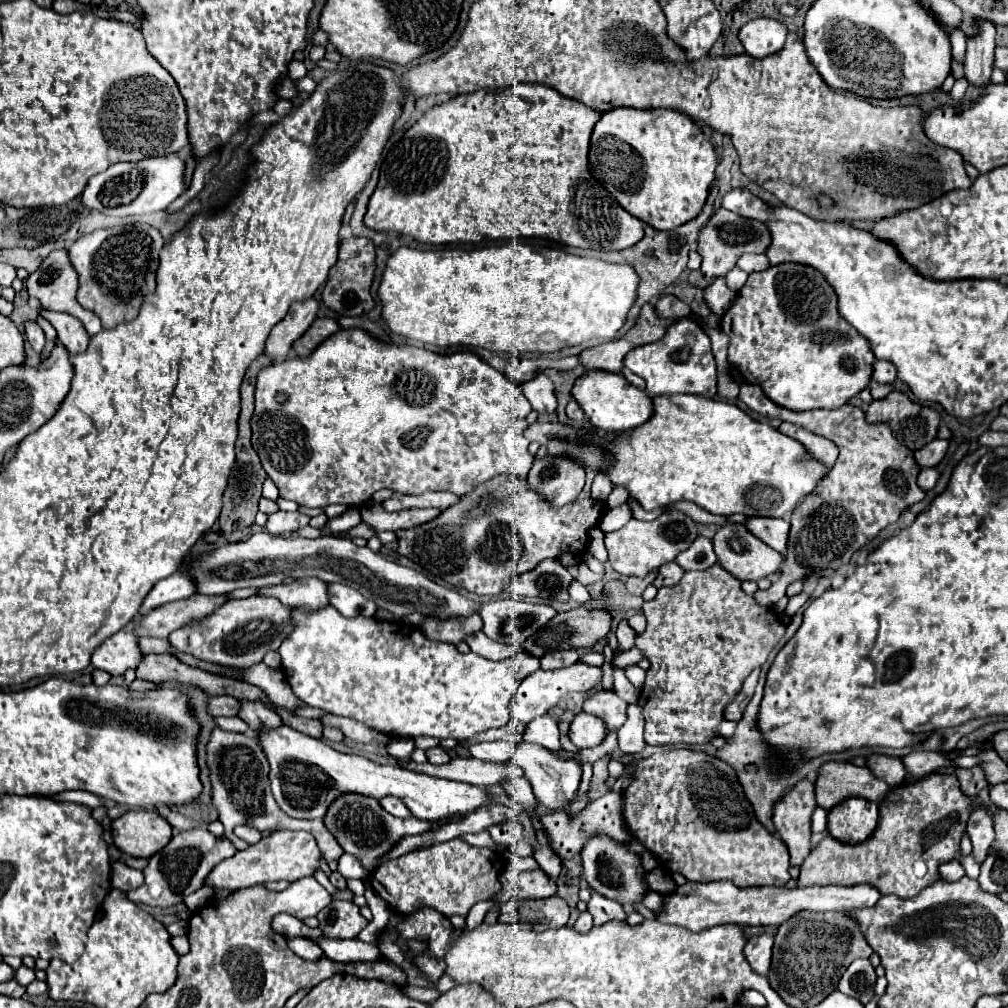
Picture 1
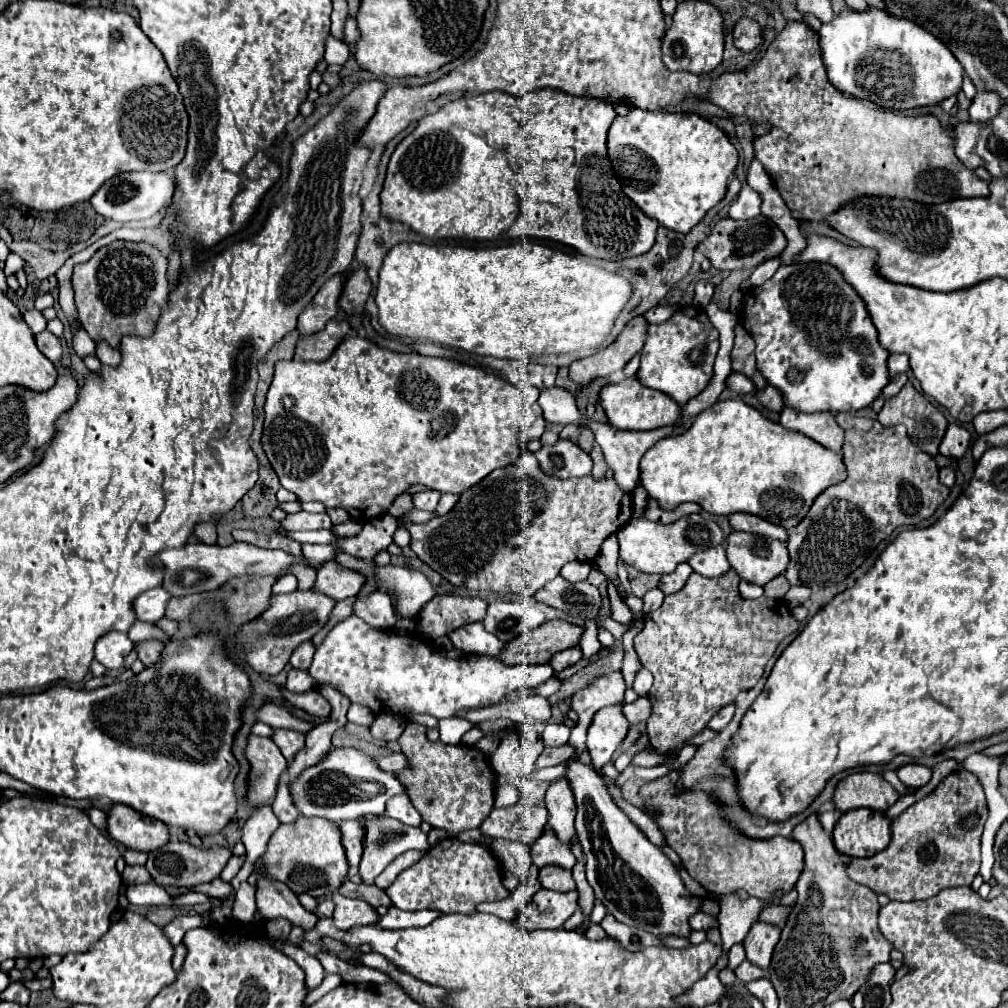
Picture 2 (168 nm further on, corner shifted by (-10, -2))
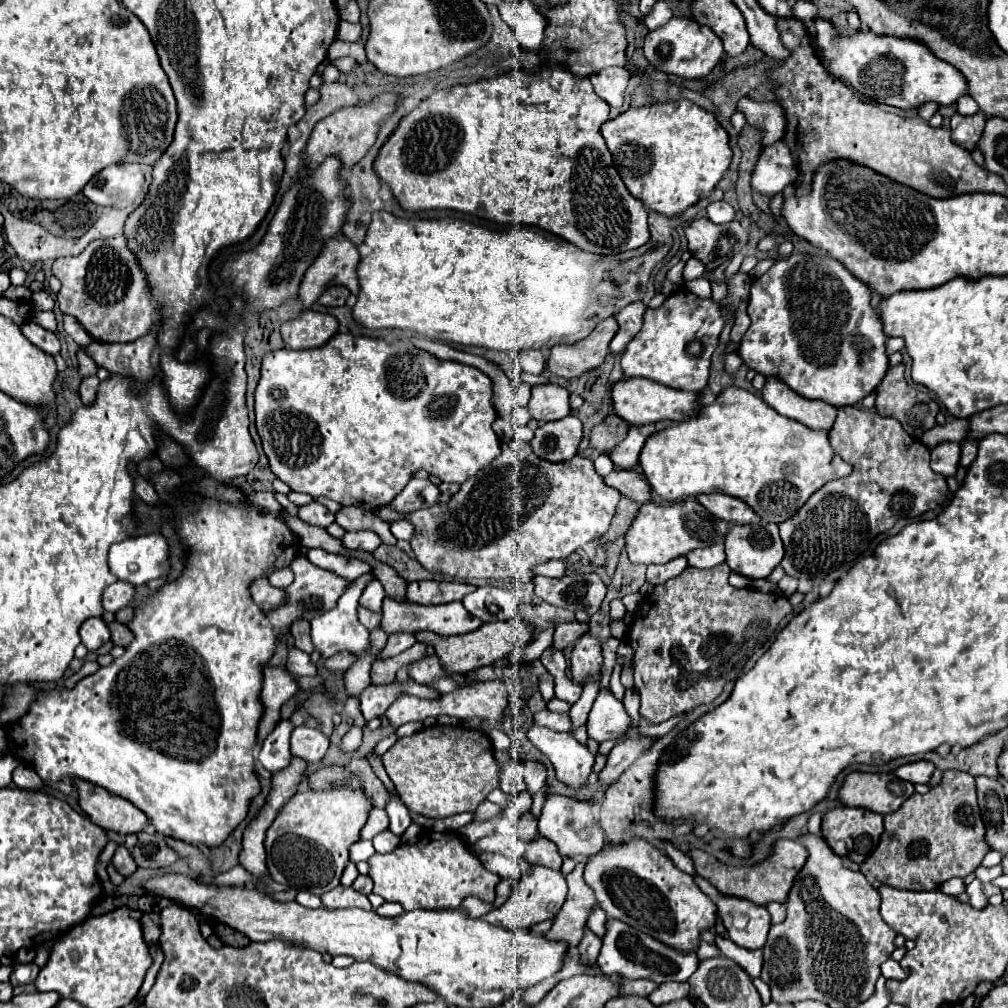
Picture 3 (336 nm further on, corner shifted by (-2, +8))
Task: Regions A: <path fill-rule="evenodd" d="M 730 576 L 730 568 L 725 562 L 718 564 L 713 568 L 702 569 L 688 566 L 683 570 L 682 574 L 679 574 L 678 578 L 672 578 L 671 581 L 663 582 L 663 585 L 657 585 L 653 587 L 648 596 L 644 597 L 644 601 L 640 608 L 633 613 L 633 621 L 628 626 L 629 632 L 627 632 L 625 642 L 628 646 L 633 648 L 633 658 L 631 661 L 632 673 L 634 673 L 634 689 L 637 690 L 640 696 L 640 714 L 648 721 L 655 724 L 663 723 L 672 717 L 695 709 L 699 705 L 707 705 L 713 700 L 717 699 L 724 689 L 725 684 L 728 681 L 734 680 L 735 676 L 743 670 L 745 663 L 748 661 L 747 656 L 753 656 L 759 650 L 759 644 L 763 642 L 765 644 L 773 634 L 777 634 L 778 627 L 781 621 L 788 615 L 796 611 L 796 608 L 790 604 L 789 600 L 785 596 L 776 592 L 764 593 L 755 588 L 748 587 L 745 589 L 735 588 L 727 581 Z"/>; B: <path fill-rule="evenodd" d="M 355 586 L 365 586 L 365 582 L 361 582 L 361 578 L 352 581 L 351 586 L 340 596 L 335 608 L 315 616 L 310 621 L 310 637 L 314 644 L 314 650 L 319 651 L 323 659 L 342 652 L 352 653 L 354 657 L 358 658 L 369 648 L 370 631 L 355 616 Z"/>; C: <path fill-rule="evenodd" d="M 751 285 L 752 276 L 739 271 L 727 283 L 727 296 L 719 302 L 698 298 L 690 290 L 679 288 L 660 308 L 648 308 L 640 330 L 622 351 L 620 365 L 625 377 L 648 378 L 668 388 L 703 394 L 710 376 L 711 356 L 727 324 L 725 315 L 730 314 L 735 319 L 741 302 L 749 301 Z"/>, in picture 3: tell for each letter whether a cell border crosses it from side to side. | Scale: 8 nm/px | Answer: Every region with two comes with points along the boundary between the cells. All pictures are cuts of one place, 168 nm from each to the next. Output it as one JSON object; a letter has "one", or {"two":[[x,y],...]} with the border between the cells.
{"A":"one","B":"one","C":"one"}

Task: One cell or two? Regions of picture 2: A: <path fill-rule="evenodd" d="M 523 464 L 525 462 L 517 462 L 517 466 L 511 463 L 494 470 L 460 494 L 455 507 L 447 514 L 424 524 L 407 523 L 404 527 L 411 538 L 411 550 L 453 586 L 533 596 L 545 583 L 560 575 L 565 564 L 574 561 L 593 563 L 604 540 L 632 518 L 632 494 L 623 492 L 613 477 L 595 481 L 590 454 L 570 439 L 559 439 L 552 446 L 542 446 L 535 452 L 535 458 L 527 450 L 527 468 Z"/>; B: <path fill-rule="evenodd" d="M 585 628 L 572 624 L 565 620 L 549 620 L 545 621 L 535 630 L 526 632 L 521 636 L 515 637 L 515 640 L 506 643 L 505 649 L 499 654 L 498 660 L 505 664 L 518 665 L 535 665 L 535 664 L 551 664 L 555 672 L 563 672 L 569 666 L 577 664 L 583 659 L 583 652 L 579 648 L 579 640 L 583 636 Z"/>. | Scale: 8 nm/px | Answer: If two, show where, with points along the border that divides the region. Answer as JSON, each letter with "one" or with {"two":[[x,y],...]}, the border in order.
{"A":{"two":[[536,457],[538,466],[548,475],[561,479],[585,475],[591,476]]},"B":{"two":[[578,645],[558,651],[549,662]]}}

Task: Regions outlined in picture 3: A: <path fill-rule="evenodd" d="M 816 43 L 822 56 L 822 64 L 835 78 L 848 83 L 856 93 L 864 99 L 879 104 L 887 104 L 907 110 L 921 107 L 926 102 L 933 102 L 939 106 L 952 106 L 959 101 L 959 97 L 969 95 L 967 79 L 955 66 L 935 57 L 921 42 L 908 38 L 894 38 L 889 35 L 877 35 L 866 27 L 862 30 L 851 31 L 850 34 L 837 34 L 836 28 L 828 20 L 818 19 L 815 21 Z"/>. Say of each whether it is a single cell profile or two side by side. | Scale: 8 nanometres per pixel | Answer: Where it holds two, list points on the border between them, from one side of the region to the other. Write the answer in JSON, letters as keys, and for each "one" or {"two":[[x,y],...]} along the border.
{"A":"one"}

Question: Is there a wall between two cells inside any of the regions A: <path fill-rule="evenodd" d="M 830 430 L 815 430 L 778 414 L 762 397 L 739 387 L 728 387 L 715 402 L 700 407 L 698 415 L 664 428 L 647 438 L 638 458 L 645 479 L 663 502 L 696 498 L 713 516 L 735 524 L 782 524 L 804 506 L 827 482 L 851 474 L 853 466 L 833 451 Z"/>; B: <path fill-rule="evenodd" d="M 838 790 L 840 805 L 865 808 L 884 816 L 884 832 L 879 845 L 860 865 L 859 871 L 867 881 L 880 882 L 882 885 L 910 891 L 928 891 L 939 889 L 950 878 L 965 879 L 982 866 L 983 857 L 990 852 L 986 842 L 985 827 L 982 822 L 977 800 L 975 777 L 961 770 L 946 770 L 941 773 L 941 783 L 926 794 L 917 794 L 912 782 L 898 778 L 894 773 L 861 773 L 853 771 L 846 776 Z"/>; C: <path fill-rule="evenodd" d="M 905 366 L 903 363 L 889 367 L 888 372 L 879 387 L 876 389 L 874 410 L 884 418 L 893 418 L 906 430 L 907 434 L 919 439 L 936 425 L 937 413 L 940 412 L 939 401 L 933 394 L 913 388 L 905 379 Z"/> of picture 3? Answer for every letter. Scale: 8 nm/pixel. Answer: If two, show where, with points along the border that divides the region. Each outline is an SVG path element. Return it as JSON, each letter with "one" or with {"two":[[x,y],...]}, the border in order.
{"A":{"two":[[696,497],[699,493],[709,492],[720,492],[739,497],[754,511],[761,521]]},"B":{"two":[[915,793],[896,810],[884,817]]},"C":"one"}

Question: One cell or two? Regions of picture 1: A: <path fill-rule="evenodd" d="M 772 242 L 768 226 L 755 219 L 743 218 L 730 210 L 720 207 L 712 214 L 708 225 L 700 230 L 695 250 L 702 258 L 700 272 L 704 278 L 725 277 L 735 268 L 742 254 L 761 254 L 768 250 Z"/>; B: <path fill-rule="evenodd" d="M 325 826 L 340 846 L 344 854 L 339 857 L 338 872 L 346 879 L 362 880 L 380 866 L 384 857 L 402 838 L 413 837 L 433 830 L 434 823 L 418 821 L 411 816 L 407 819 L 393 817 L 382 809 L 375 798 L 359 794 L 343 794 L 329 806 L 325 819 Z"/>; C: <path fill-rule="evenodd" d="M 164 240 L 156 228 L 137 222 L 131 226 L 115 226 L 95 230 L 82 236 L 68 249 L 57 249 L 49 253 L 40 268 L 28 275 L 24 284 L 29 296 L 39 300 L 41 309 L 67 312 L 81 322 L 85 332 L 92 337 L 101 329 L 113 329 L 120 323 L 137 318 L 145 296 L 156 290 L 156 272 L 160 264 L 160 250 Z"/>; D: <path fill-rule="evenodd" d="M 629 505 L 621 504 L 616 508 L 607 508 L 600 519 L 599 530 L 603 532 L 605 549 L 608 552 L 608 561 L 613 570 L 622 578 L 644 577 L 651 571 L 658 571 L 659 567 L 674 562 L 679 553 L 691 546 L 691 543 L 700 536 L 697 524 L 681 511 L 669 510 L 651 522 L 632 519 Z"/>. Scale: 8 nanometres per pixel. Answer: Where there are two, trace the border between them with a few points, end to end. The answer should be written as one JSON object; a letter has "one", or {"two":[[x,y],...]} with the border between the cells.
{"A":"one","B":{"two":[[344,853],[350,853],[367,875]]},"C":{"two":[[67,249],[69,263],[77,276],[76,299],[100,320],[102,328]]},"D":{"two":[[631,519],[619,529],[603,534]]}}

